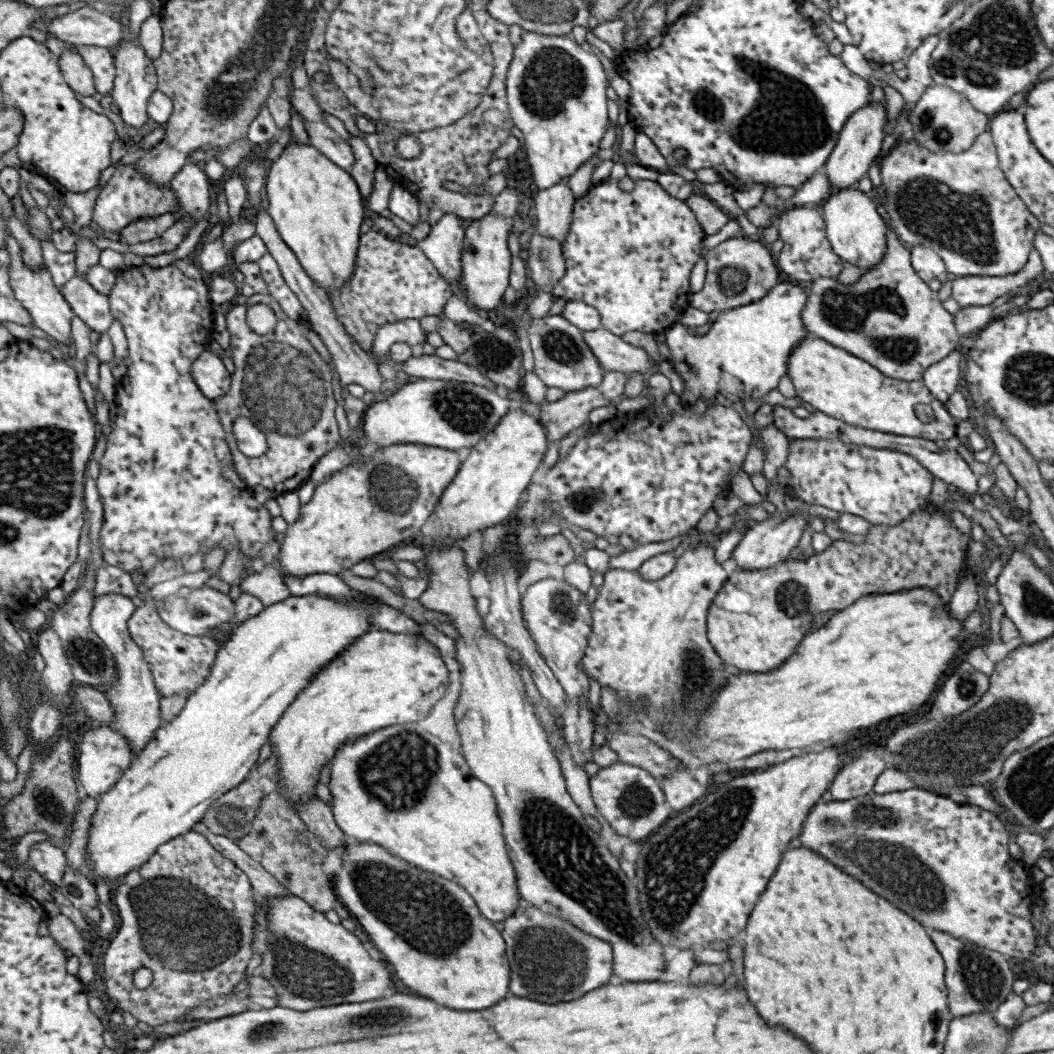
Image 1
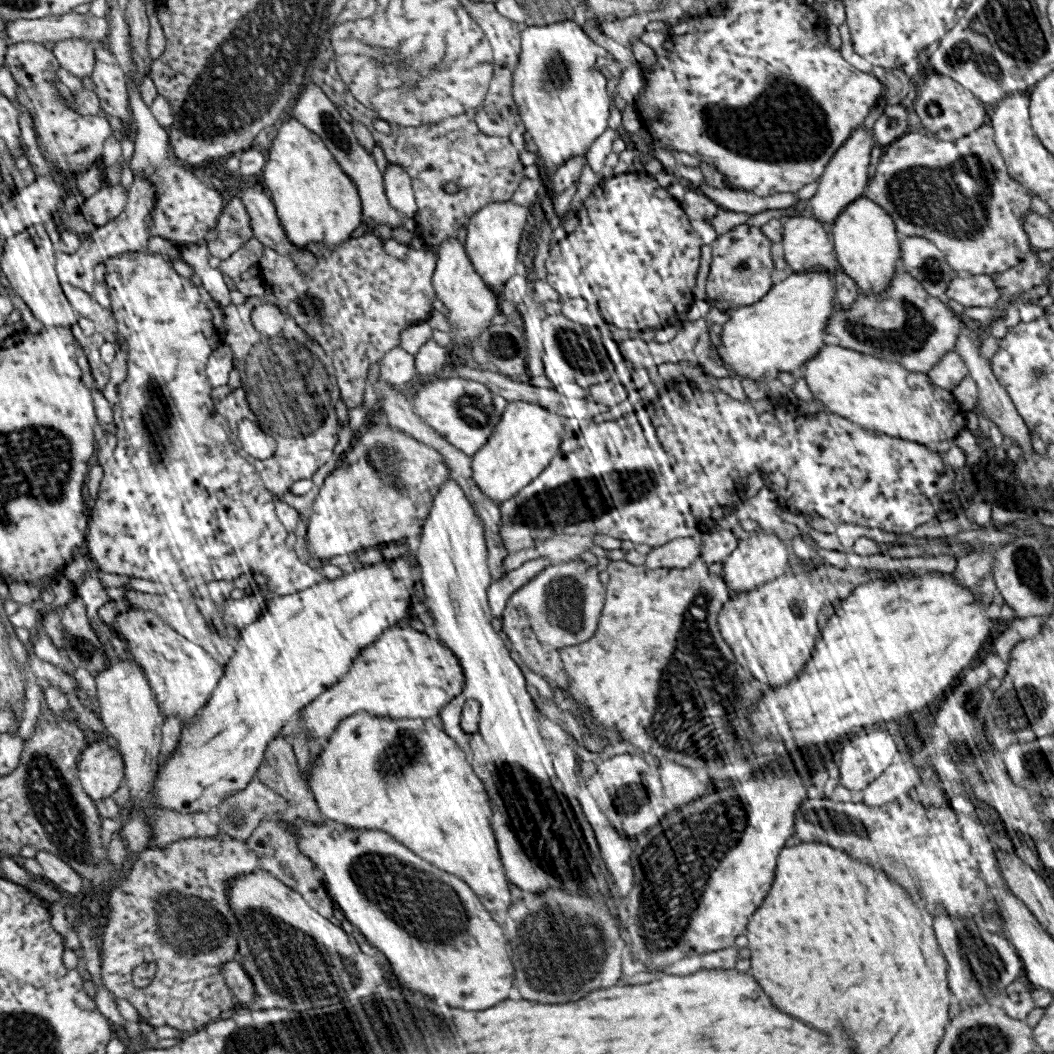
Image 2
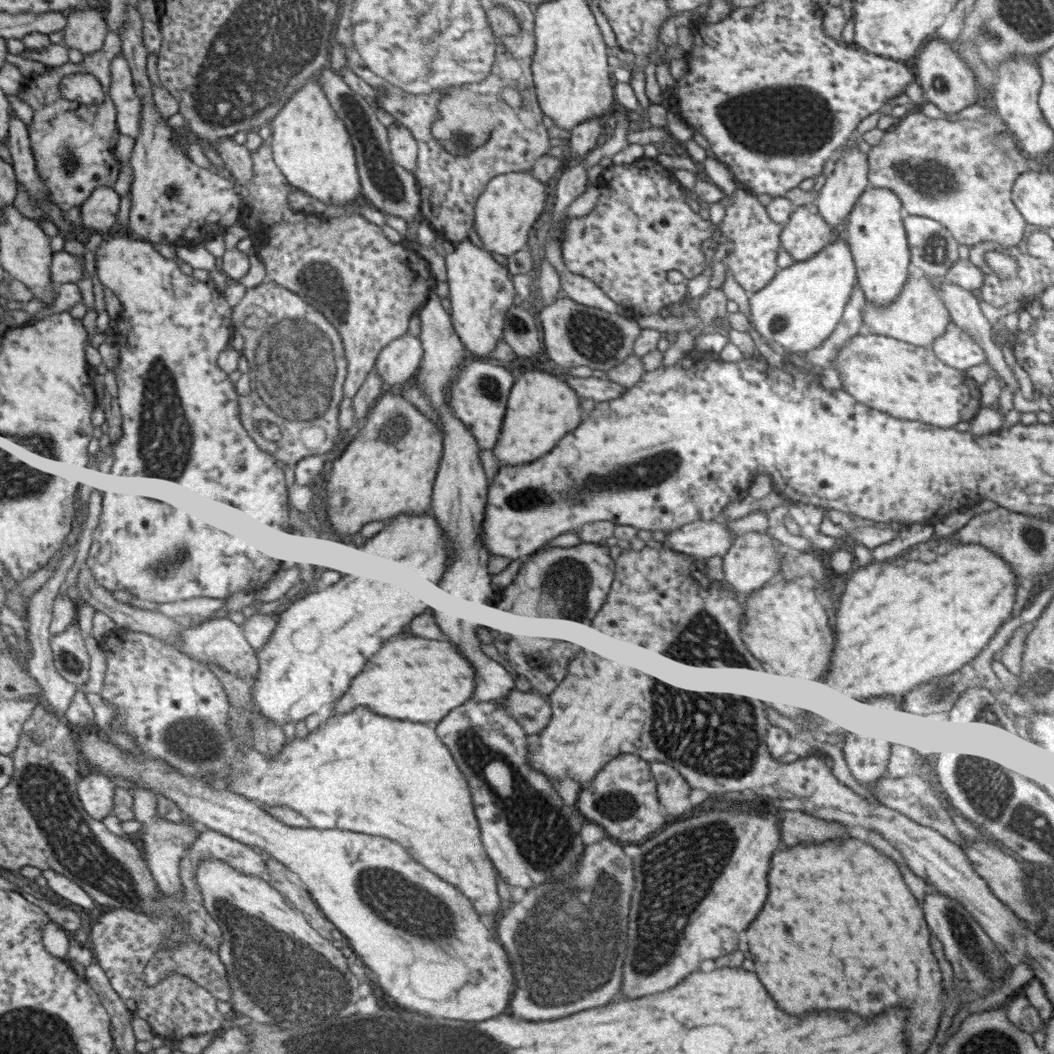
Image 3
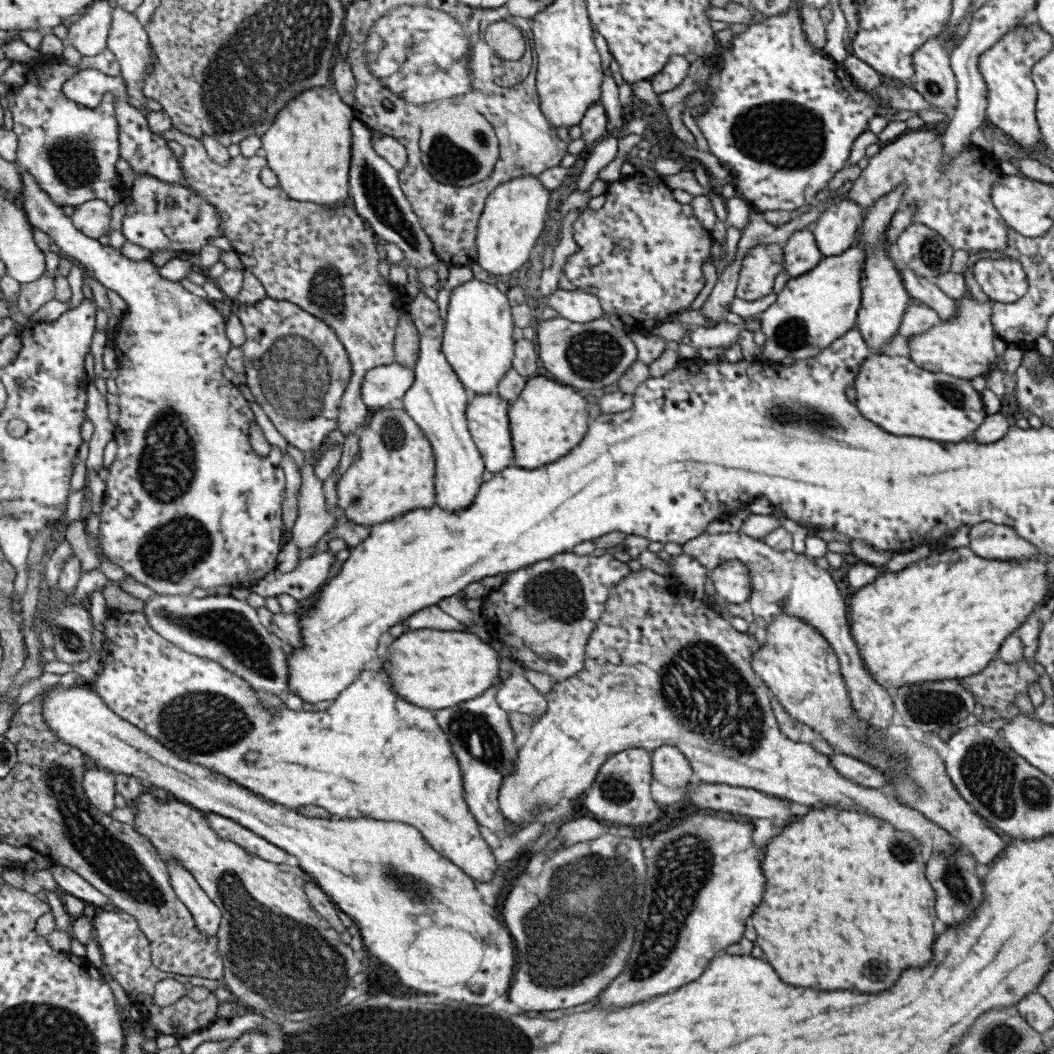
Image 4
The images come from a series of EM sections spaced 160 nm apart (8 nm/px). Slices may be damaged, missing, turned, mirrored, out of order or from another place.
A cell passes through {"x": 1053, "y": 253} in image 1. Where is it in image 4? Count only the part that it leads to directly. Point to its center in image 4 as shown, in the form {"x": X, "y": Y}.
{"x": 1029, "y": 206}

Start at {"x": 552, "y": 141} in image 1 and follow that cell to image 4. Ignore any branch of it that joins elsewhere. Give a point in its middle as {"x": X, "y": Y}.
{"x": 569, "y": 72}

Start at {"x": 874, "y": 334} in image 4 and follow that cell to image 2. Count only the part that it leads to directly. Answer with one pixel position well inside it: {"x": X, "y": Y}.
{"x": 865, "y": 247}

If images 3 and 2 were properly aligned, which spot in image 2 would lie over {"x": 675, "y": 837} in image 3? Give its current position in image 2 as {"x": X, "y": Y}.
{"x": 678, "y": 828}

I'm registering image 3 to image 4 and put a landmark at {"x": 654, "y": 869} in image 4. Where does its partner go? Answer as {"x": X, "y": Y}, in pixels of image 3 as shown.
{"x": 651, "y": 878}

